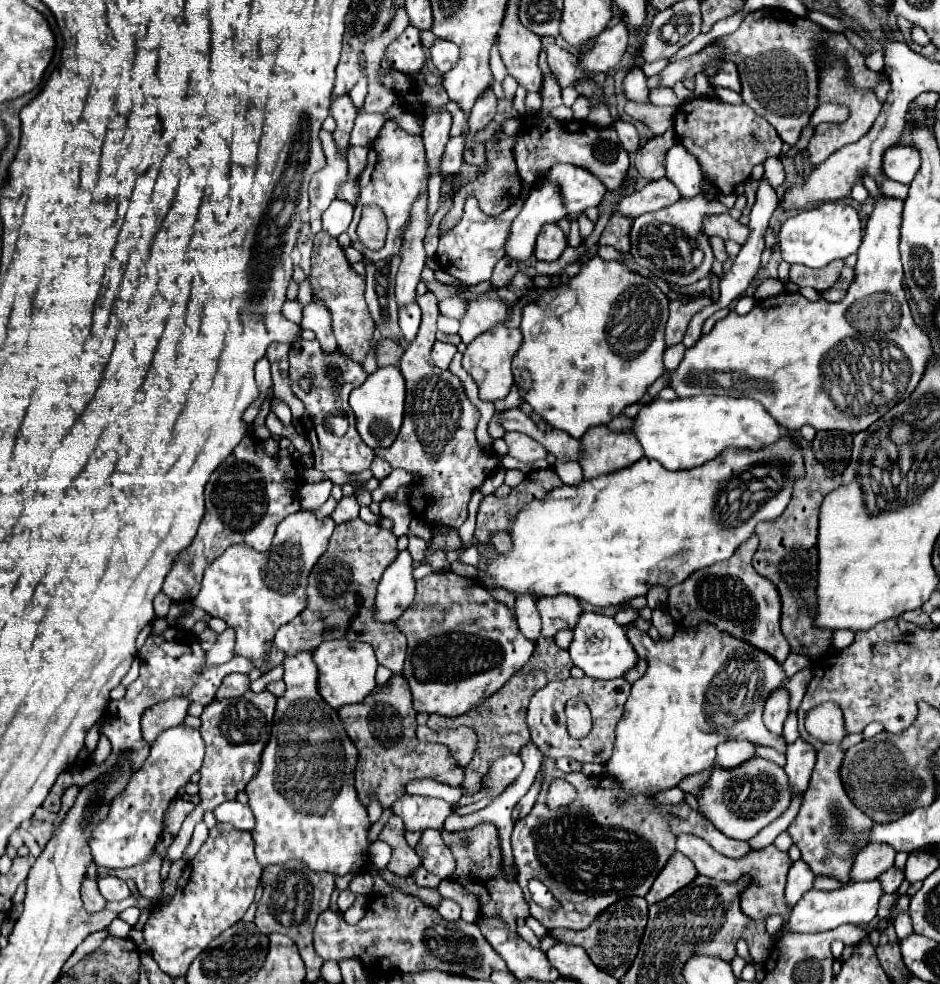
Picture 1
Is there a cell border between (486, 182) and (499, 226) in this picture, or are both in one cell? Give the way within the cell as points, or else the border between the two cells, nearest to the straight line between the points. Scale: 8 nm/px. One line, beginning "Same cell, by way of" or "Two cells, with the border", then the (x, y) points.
Two cells, with the border (441, 227), (455, 226), (456, 222), (459, 222), (466, 200), (470, 196), (475, 197), (478, 201), (481, 211), (492, 216), (500, 215), (520, 200)

